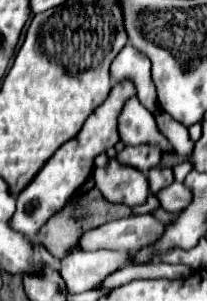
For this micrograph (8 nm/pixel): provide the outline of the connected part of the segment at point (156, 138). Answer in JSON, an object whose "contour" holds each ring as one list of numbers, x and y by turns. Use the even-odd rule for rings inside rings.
{"contour":[[129,99,119,117,119,135,125,145,159,145,161,151,171,151,167,137,159,131,155,117,137,101]]}

